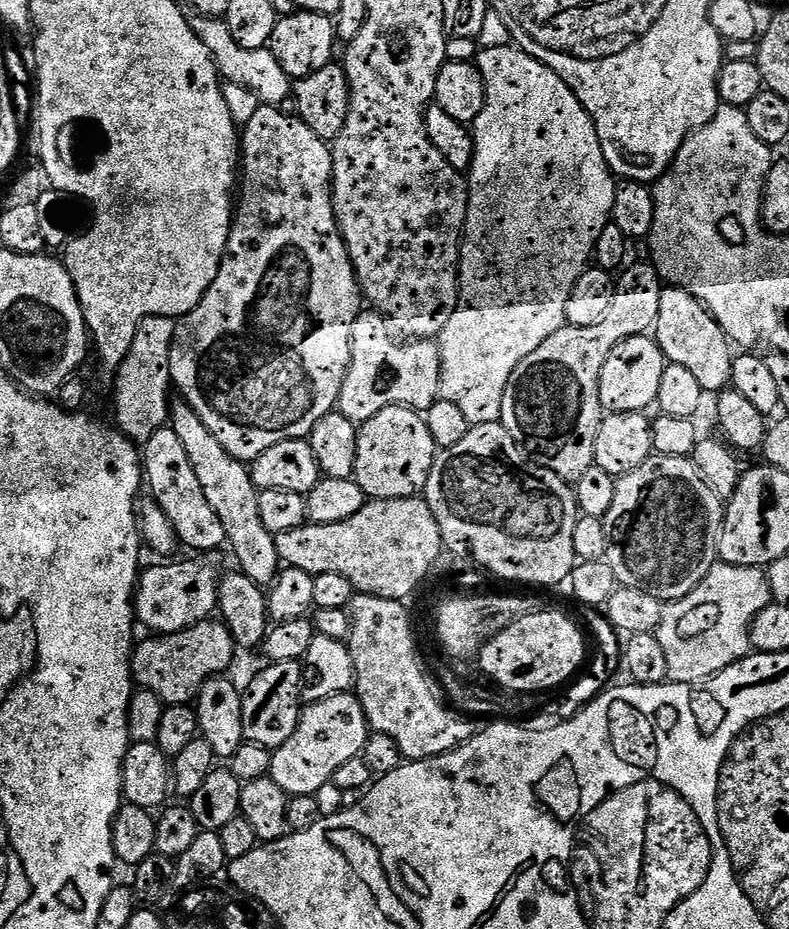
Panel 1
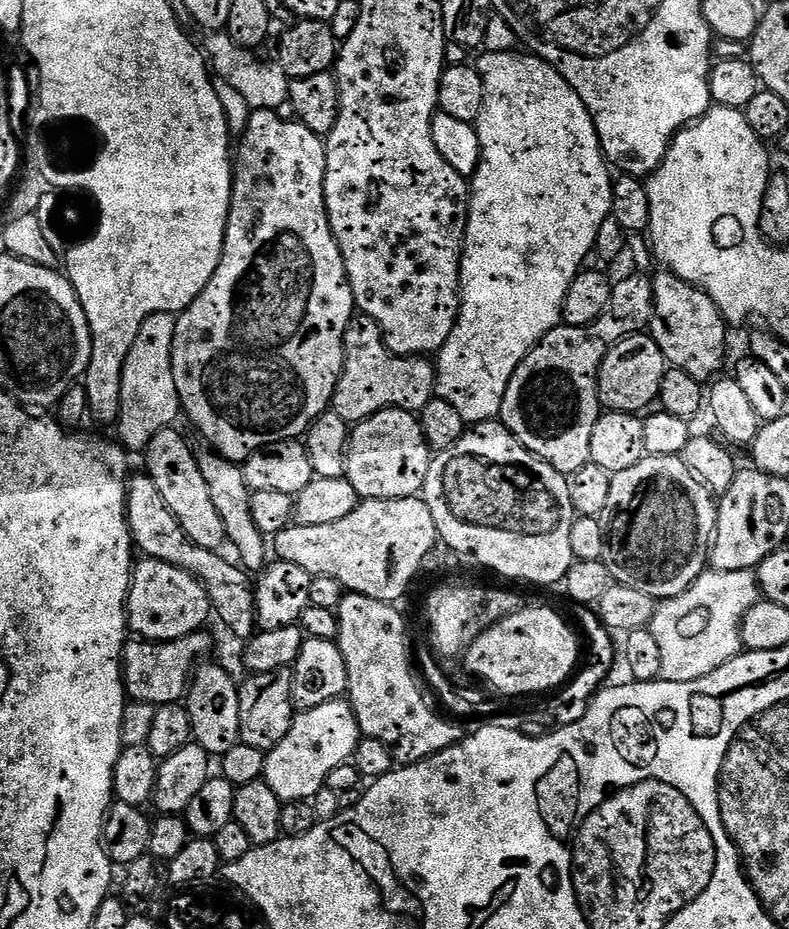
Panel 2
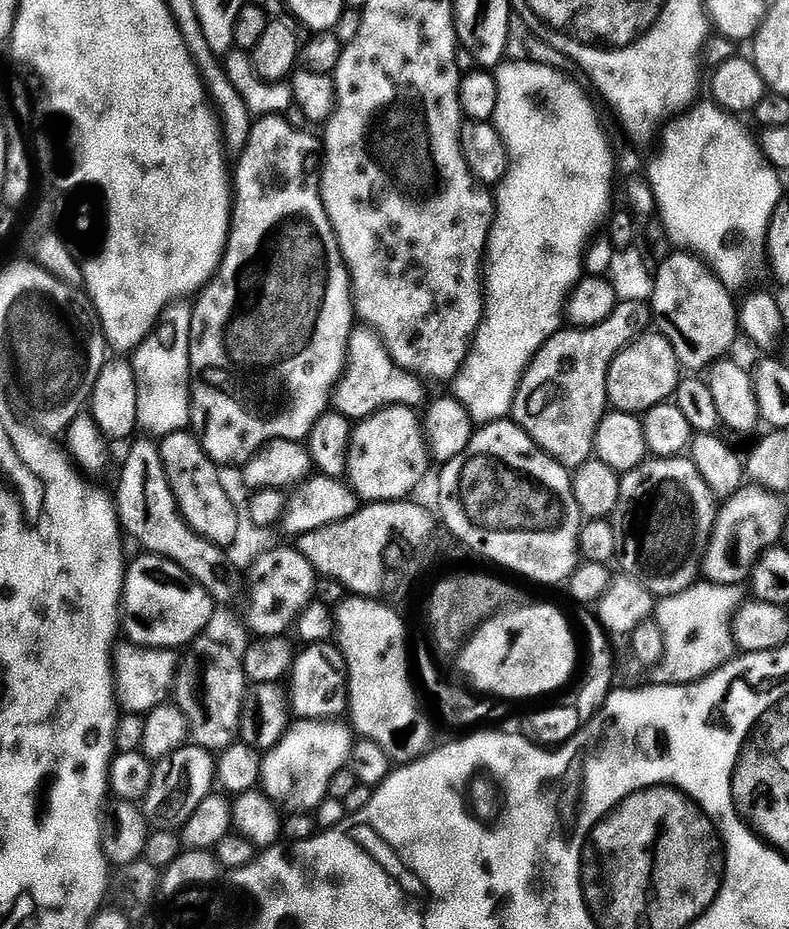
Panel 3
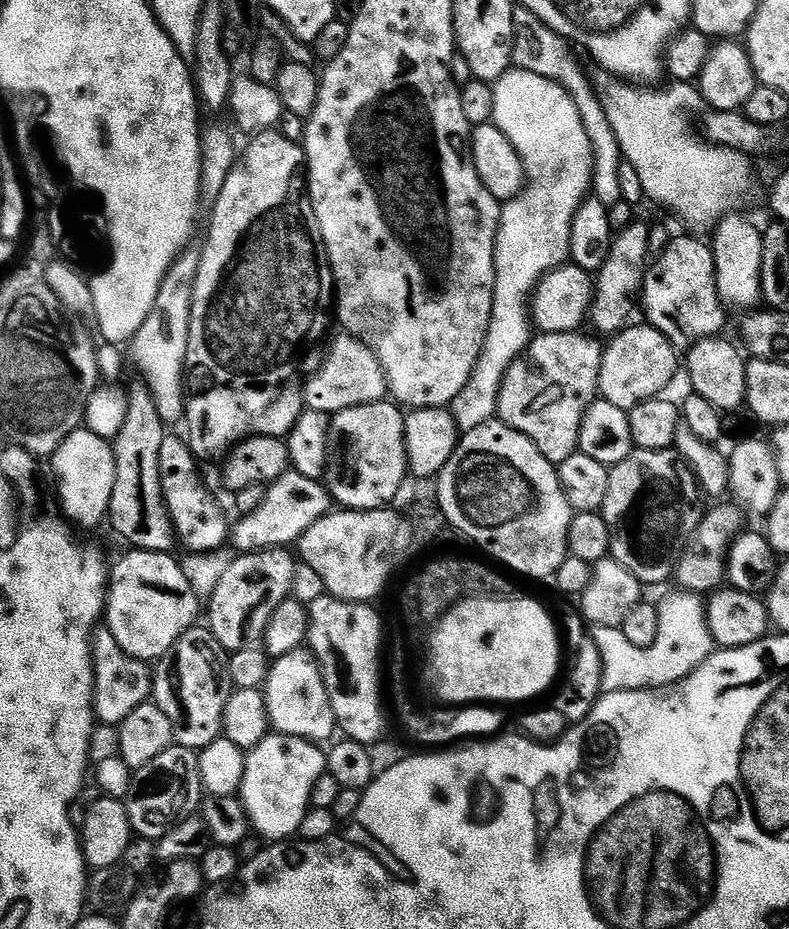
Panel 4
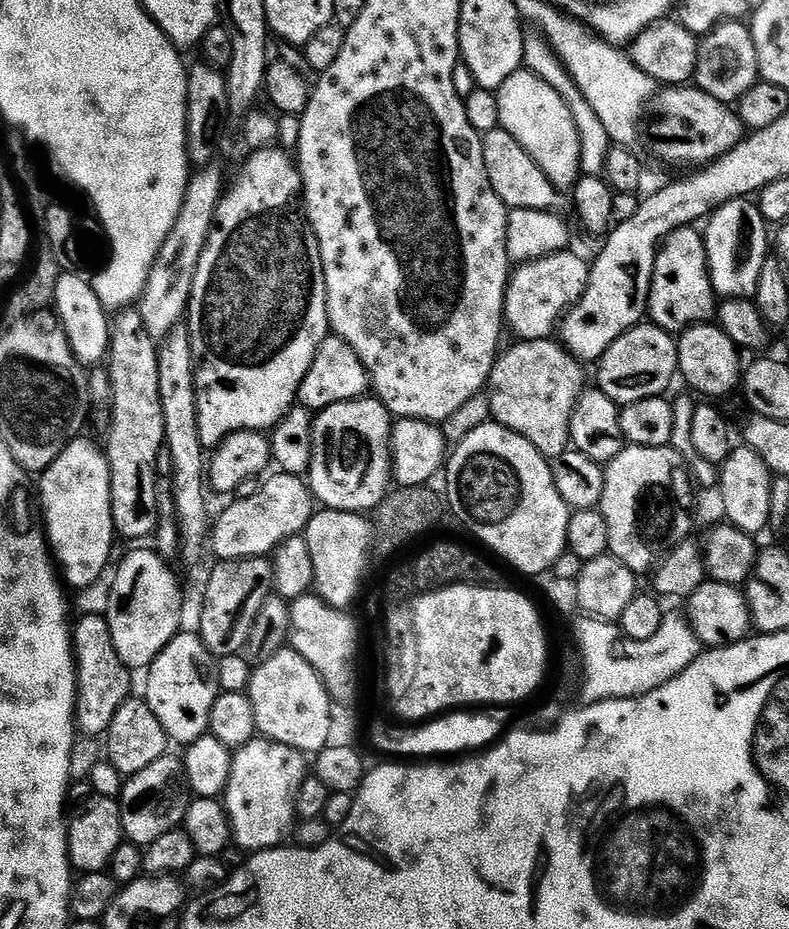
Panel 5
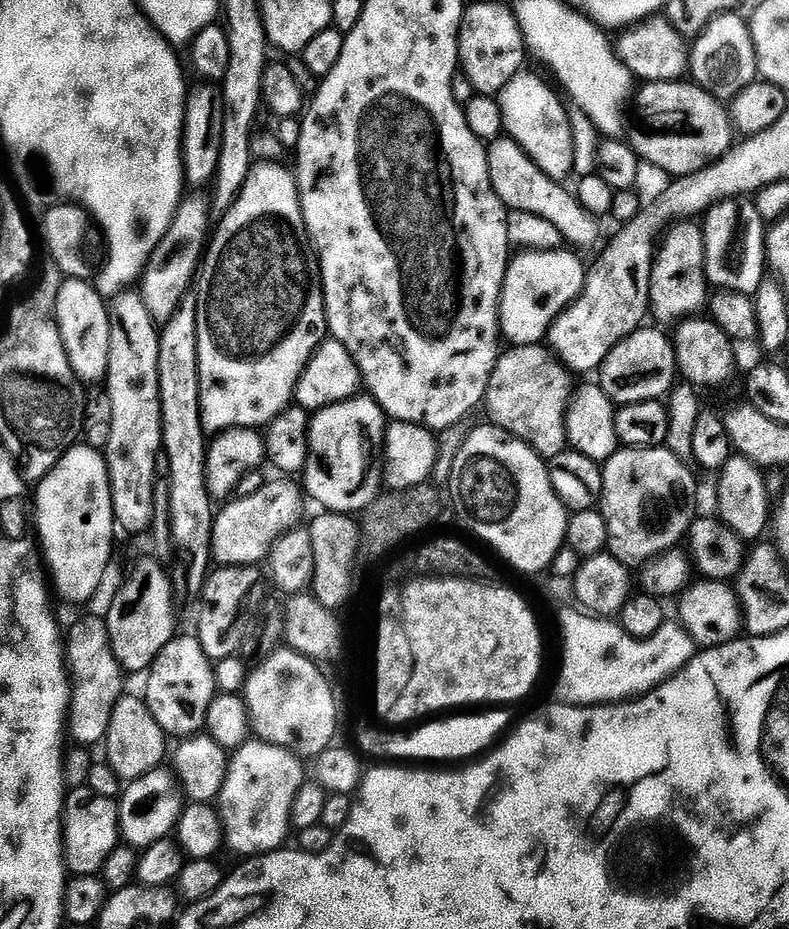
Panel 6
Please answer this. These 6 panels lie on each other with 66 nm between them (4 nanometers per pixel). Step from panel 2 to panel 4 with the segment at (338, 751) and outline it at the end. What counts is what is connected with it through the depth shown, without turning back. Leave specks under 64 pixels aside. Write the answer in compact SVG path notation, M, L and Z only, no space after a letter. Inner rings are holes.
M269 734L258 746L254 746L244 757L244 773L238 799L244 805L248 822L253 833L265 836L268 842L284 842L295 837L302 826L302 818L306 818L312 803L314 782L326 774L328 758L325 749L319 743L303 740L297 736L281 736Z

